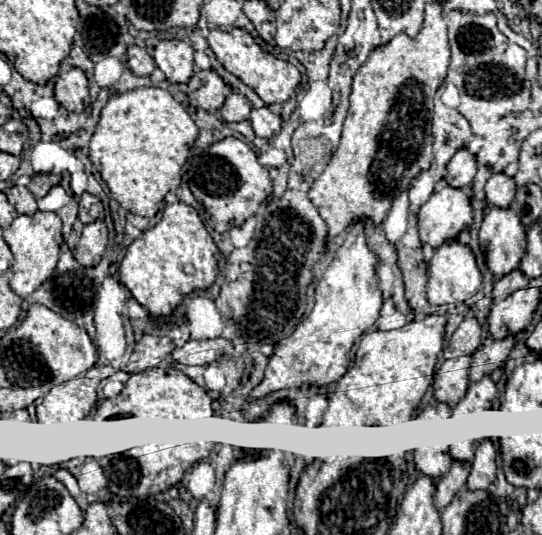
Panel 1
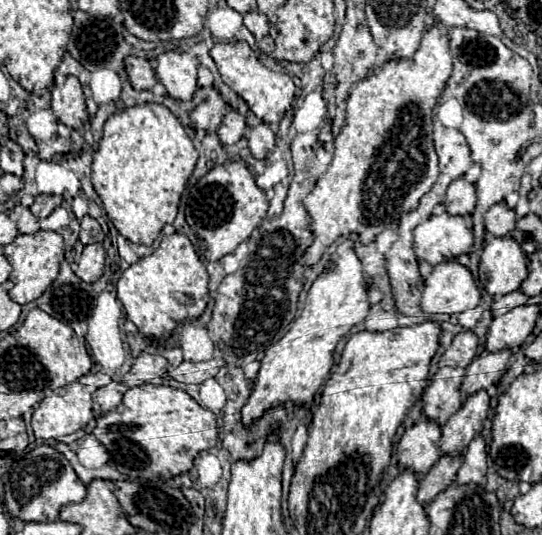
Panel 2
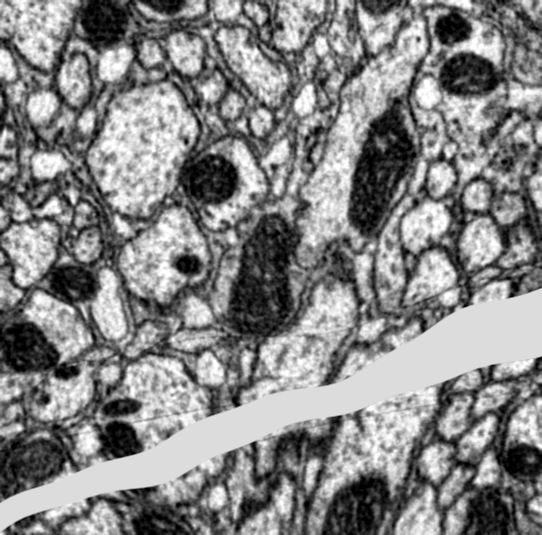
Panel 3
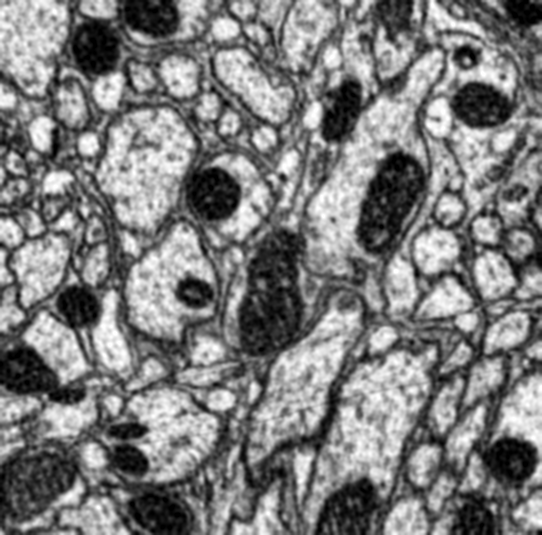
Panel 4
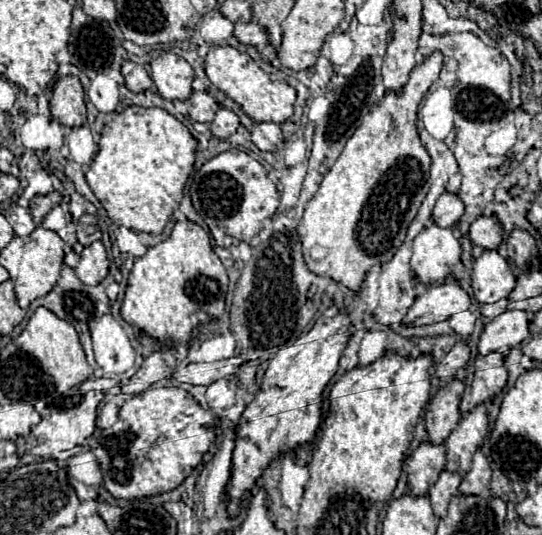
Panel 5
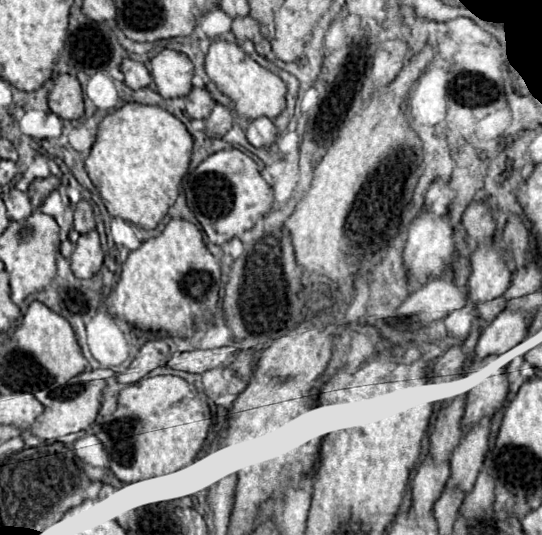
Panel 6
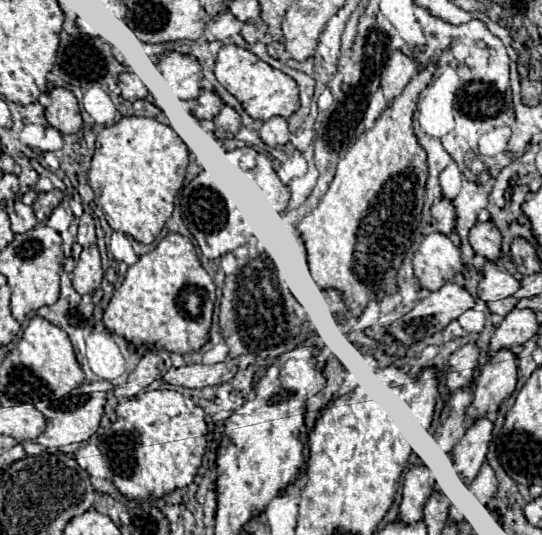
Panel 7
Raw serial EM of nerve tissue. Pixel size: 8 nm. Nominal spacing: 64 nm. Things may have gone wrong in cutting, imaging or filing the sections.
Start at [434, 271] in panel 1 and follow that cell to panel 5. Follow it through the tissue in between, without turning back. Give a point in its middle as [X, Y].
[443, 300]

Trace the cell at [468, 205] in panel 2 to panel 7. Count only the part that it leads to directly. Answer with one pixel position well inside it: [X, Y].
[444, 216]

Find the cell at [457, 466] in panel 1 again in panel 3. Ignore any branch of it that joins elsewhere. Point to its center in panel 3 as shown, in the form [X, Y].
[461, 478]

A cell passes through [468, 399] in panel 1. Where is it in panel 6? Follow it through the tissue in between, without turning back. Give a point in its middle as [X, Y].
[470, 457]

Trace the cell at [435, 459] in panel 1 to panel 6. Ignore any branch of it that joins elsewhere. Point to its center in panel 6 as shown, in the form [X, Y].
[428, 484]

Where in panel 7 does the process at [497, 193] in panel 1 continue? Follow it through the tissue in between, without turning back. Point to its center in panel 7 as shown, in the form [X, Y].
[486, 240]

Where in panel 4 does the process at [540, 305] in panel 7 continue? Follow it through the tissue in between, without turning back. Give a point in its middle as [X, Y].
[538, 304]

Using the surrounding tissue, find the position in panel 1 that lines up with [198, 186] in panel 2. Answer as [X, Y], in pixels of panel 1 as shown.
[200, 157]

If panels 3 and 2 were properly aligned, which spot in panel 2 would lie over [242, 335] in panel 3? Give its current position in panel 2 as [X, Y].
[242, 358]

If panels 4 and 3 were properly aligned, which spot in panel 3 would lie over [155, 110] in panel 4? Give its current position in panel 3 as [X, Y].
[160, 89]

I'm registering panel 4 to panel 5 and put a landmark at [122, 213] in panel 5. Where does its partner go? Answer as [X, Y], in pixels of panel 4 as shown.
[125, 214]

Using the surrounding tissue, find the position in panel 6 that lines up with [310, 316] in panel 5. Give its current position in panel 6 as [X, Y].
[302, 307]

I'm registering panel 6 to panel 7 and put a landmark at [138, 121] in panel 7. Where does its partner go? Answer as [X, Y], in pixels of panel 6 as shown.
[141, 109]

